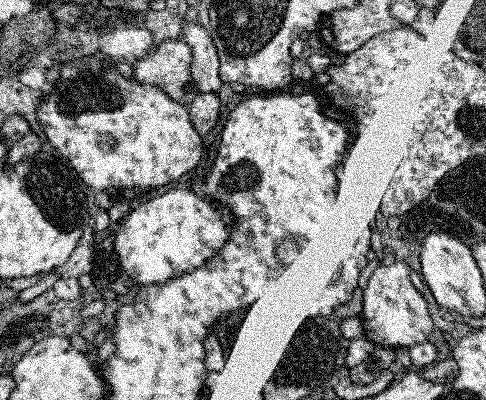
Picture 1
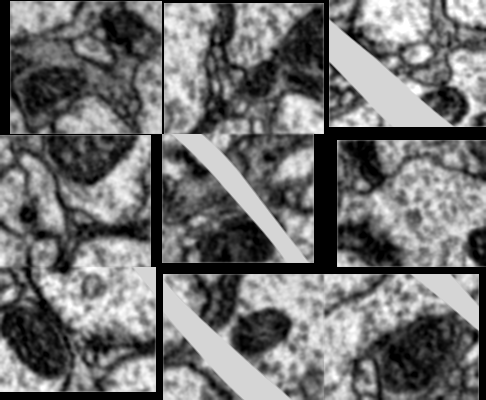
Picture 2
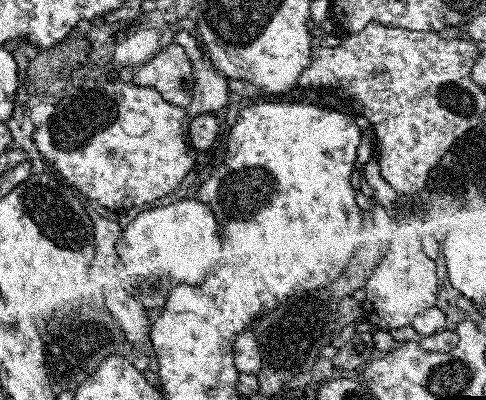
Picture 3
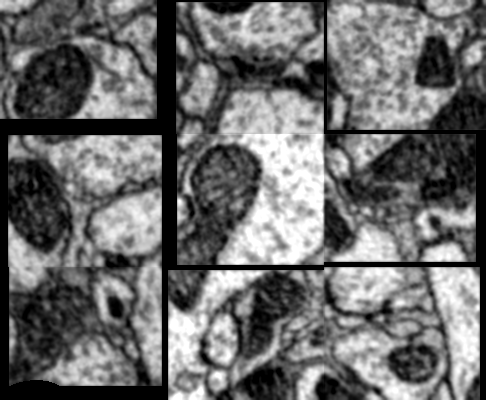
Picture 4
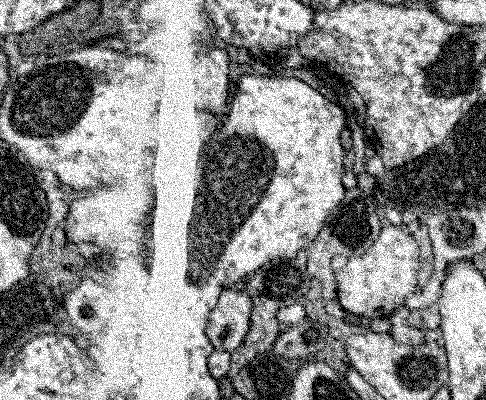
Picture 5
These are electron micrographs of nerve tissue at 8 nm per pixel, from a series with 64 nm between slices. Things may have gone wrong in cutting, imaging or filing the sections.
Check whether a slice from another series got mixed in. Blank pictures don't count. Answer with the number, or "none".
none

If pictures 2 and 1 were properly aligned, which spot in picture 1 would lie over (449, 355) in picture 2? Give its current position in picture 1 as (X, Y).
(330, 356)

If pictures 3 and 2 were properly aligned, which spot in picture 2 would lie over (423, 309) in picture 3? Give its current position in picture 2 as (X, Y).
(414, 41)

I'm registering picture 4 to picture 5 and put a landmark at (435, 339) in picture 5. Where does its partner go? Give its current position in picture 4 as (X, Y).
(429, 329)

